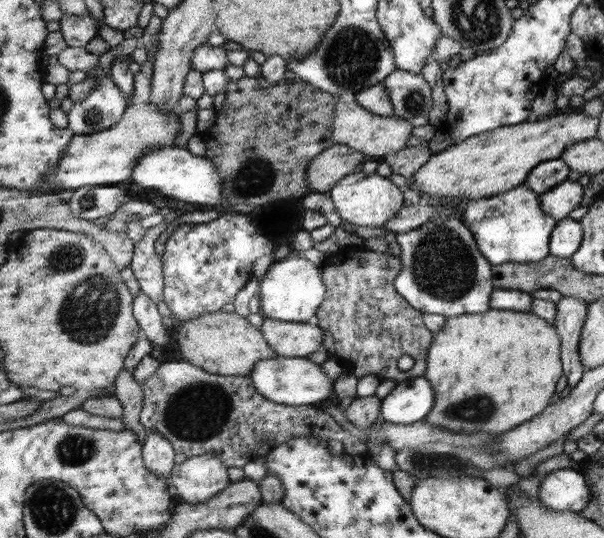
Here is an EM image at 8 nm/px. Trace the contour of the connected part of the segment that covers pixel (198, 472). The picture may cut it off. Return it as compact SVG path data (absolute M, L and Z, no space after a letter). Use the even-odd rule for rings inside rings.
M193 456L175 464L170 475L174 494L190 504L206 502L229 484L229 467L215 456Z

